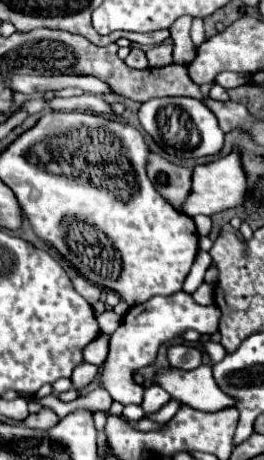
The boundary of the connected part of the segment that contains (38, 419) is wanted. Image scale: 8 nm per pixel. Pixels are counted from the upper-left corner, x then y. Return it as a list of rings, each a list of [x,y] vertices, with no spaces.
[[[43,407],[39,413],[29,415],[23,423],[25,423],[27,427],[31,427],[31,429],[41,429],[41,431],[47,431],[47,429],[51,429],[51,427],[55,427],[55,425],[59,423],[59,417],[57,417],[51,409]]]

